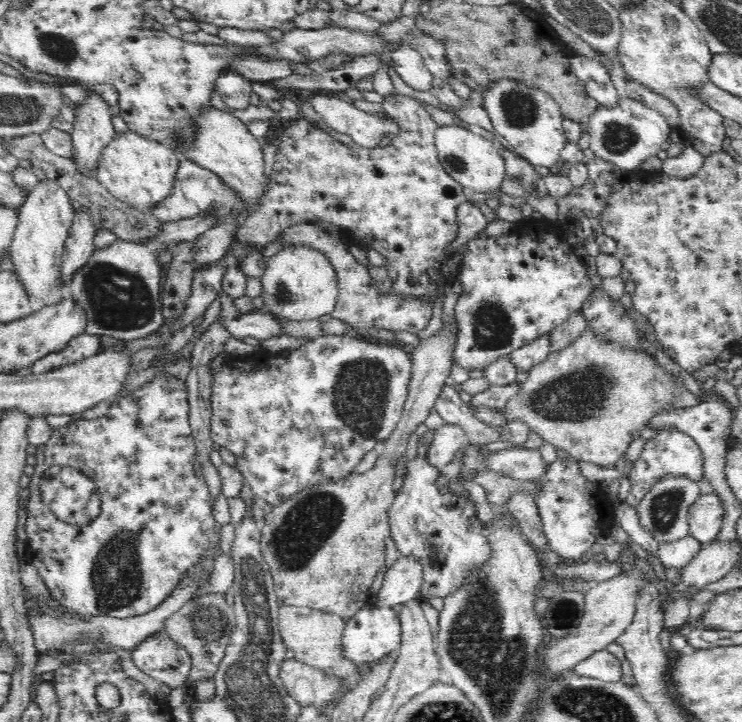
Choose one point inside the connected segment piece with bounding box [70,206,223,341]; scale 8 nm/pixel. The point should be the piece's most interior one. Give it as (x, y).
(119, 286)

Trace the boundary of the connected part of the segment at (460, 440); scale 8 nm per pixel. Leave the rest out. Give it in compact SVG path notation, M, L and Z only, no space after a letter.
M447 424L435 430L432 446L429 448L428 460L437 471L454 460L458 450L470 442L470 433L460 424Z

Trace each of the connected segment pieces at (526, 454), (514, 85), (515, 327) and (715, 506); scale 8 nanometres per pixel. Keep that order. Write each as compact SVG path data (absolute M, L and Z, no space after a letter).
M520 446L492 453L489 468L504 476L520 480L536 480L546 474L549 464L542 458L538 449Z
M504 79L494 83L485 92L483 108L489 115L493 127L520 157L530 161L532 165L551 167L556 164L560 150L567 141L562 131L564 118L558 111L558 104L544 92L526 87L524 83Z
M534 224L534 230L528 232L502 234L497 239L495 237L475 237L465 245L466 250L464 253L463 262L459 268L459 274L455 278L459 278L463 285L463 291L460 298L455 304L457 310L457 323L461 331L457 338L457 345L455 346L454 361L458 366L462 367L465 371L472 372L473 370L485 370L490 364L493 364L498 358L511 355L511 353L520 348L523 344L530 340L534 340L535 336L544 334L544 332L552 332L558 328L562 323L568 320L570 314L574 314L578 308L583 306L583 302L592 293L590 287L590 276L586 274L584 265L580 263L580 258L574 252L572 241L557 240L556 233L552 232L550 228L546 228L544 224Z
M716 494L701 495L689 512L689 534L702 544L717 538L725 513L722 500Z

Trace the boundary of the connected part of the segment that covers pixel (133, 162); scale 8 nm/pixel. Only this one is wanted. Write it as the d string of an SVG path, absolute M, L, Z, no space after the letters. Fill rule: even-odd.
M125 132L114 137L114 140L104 147L102 151L102 162L98 166L96 178L116 197L135 209L142 212L153 211L163 200L172 194L173 186L179 170L179 161L170 147L150 141L136 135L133 132Z

